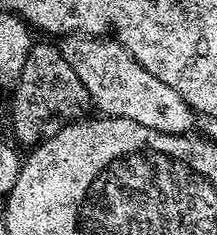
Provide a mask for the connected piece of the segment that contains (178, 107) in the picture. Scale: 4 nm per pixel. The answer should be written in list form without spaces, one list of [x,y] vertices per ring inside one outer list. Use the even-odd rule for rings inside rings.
[[[68,36],[58,47],[66,64],[74,70],[74,76],[78,76],[82,88],[86,88],[89,103],[97,106],[101,115],[132,120],[134,124],[161,130],[164,134],[188,134],[198,121],[197,115],[174,88],[162,84],[156,76],[150,76],[150,72],[138,65],[134,56],[118,43],[107,38]]]

